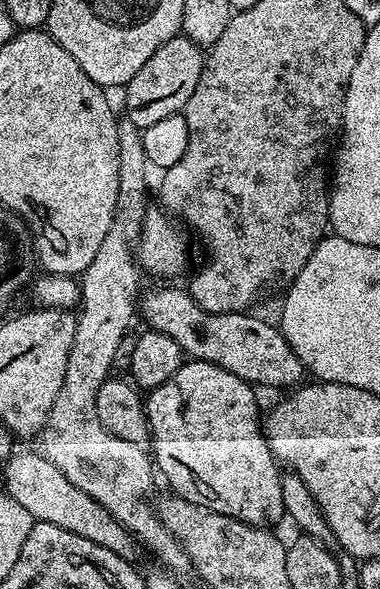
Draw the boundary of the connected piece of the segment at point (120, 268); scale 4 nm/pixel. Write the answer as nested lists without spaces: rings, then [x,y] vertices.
[[[122,118],[117,124],[119,133],[119,197],[115,205],[115,217],[111,221],[111,229],[107,229],[107,237],[103,237],[103,245],[99,245],[99,253],[95,253],[95,261],[87,265],[87,269],[79,276],[81,299],[75,337],[71,341],[71,353],[67,357],[67,369],[63,373],[63,385],[59,385],[59,393],[55,393],[55,401],[49,410],[44,427],[39,432],[41,439],[40,454],[44,455],[55,469],[71,483],[75,489],[87,493],[115,521],[119,521],[153,555],[158,555],[165,563],[177,563],[183,559],[183,550],[172,533],[161,523],[154,504],[148,503],[149,494],[153,491],[153,475],[155,479],[155,463],[150,452],[142,444],[123,441],[123,437],[115,437],[103,429],[98,415],[95,413],[95,396],[99,393],[99,385],[110,378],[111,360],[117,351],[119,341],[130,334],[133,315],[138,314],[139,290],[137,286],[143,280],[143,272],[138,264],[135,248],[141,238],[141,223],[145,220],[145,212],[150,208],[149,183],[145,180],[147,164],[143,153],[141,131],[131,120]]]

